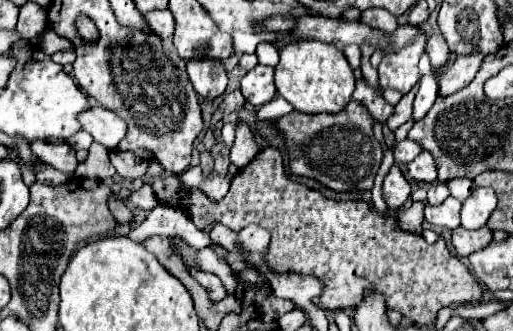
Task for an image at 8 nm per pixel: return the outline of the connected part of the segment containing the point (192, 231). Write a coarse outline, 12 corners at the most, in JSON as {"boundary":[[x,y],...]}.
{"boundary":[[155,206],[129,234],[181,236],[195,250],[217,246],[205,230],[193,226],[179,208]]}

